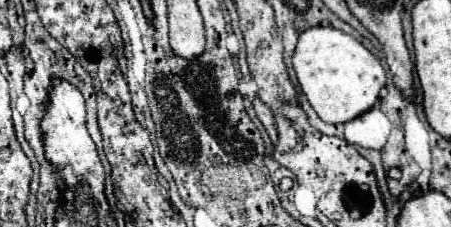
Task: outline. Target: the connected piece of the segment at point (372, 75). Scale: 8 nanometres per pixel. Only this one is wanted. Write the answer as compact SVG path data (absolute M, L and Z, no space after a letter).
M312 27L300 33L292 63L304 95L326 123L346 123L368 111L386 85L386 71L380 61L360 41L332 27Z

